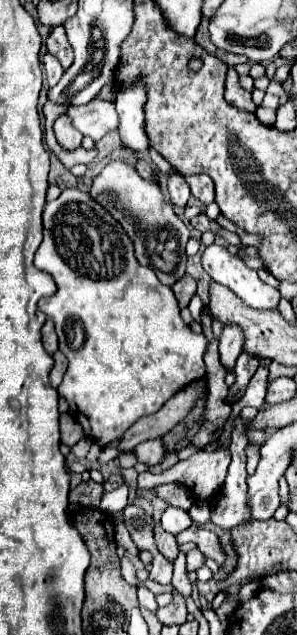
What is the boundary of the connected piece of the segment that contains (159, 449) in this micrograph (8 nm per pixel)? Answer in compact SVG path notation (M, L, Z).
M153 439L153 441L143 441L139 443L135 449L133 449L137 461L145 463L145 465L155 465L163 459L165 455L165 449L163 449L163 443L159 439Z

